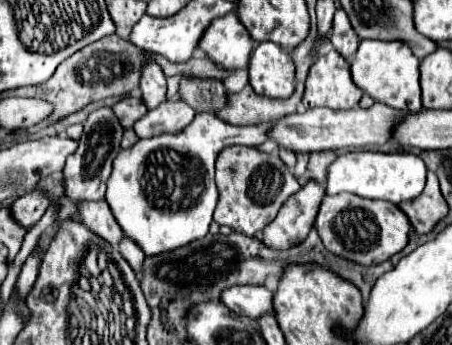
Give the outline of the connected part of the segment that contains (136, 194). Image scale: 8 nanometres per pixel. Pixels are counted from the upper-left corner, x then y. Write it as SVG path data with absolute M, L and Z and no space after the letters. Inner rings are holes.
M210 112L197 113L194 120L178 134L162 134L148 140L138 140L128 150L122 150L112 168L108 180L106 202L122 226L124 234L138 242L146 256L174 250L186 246L208 234L214 208L218 204L218 188L214 182L214 160L222 148L232 144L256 146L266 140L270 122L256 126L234 126ZM168 152L188 156L188 166L182 162L176 168L190 168L190 176L184 172L172 176L172 166L168 162Z

